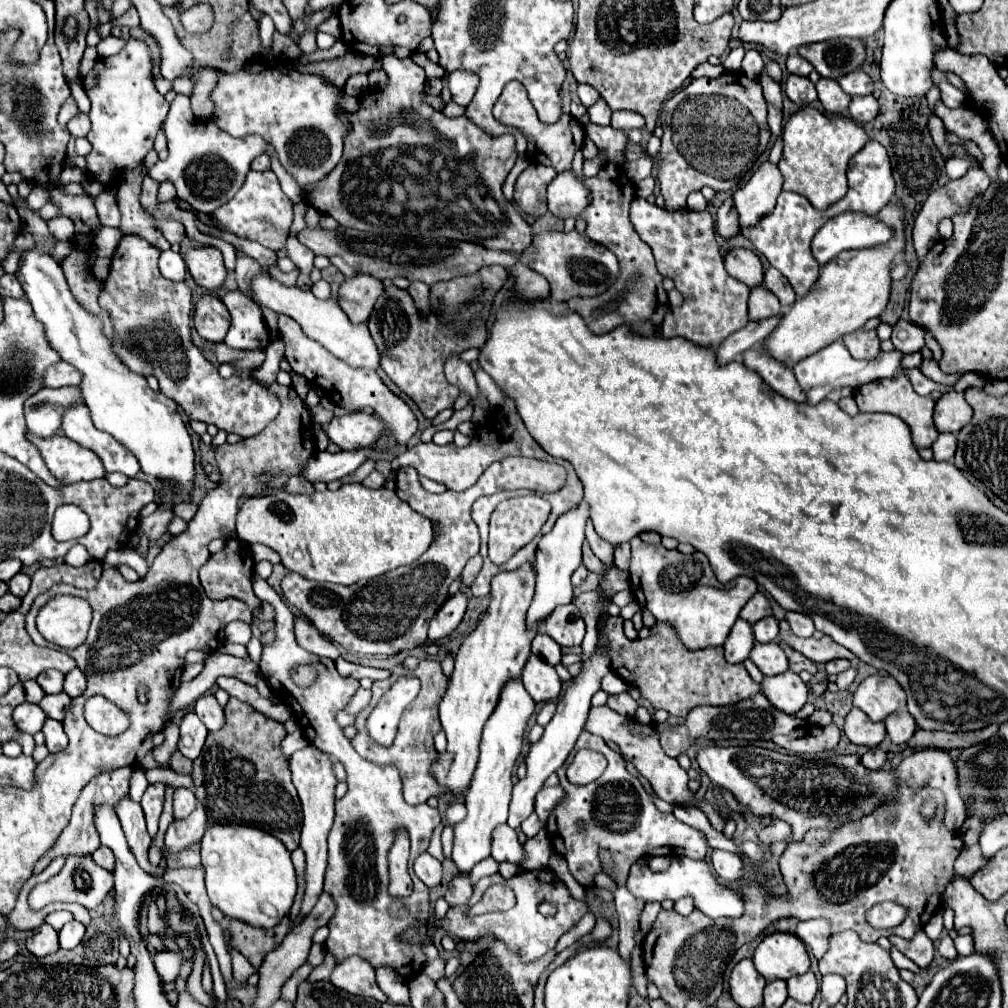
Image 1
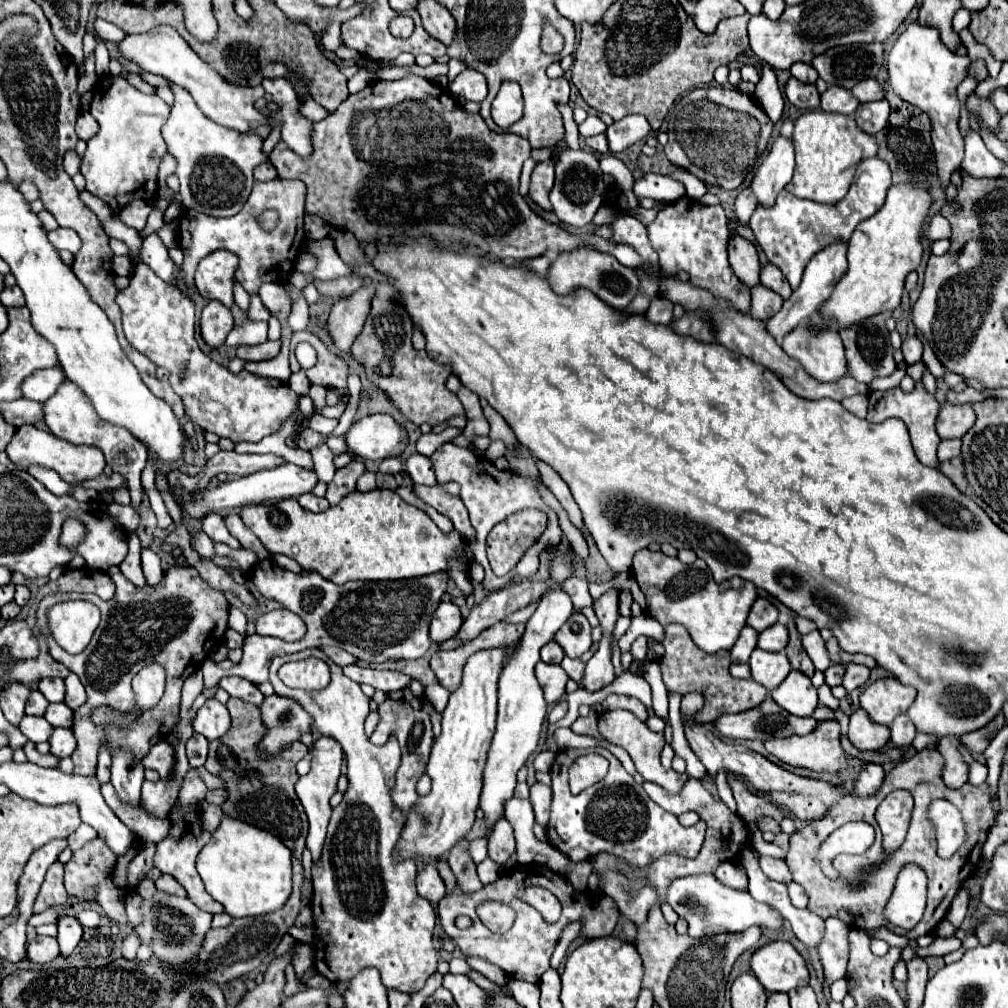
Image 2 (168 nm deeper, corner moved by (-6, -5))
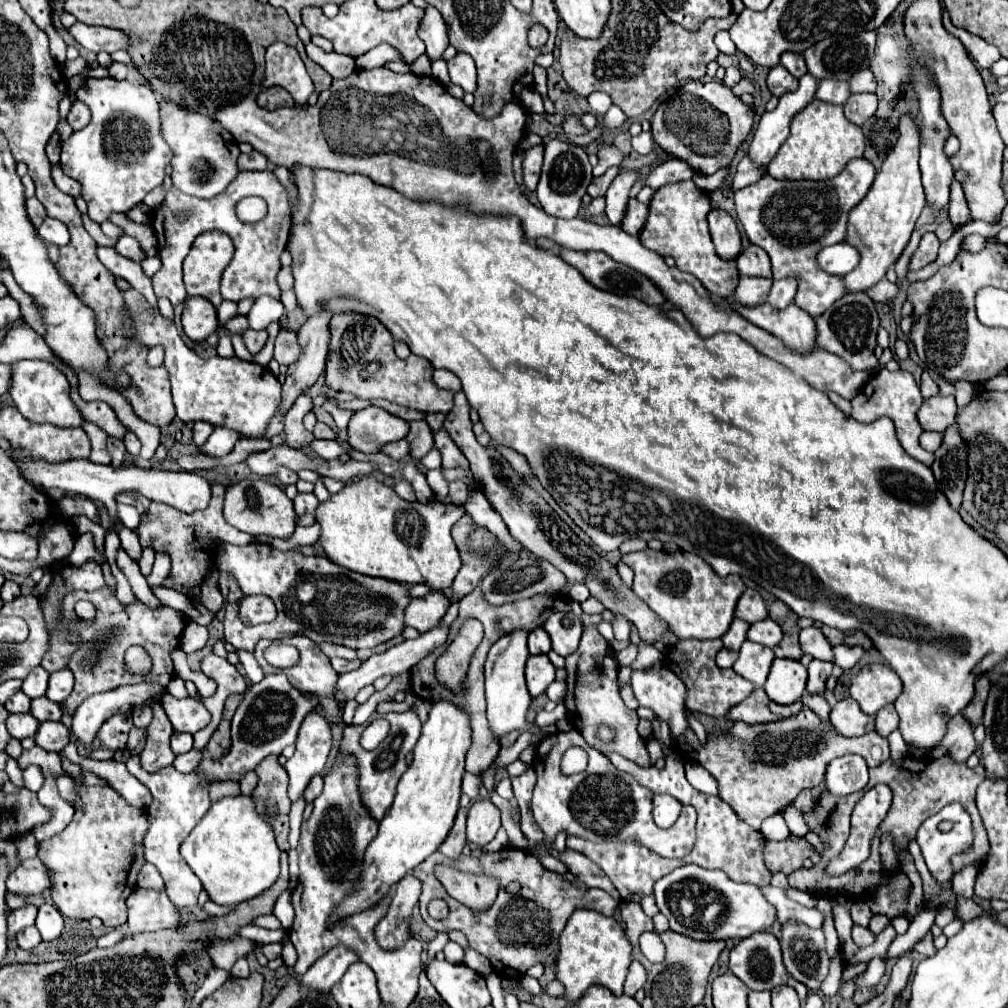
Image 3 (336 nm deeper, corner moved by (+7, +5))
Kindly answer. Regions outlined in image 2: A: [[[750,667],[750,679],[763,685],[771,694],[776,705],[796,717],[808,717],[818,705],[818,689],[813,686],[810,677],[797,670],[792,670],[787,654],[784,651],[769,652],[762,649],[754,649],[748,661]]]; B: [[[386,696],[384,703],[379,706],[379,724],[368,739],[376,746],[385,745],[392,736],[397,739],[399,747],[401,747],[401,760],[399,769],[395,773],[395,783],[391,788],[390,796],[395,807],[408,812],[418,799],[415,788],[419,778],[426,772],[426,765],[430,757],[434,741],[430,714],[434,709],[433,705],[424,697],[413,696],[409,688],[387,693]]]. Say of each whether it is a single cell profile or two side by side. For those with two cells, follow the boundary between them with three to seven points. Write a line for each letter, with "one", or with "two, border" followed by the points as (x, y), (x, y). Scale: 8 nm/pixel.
A: two, border (792, 670), (777, 686), (768, 692)
B: one

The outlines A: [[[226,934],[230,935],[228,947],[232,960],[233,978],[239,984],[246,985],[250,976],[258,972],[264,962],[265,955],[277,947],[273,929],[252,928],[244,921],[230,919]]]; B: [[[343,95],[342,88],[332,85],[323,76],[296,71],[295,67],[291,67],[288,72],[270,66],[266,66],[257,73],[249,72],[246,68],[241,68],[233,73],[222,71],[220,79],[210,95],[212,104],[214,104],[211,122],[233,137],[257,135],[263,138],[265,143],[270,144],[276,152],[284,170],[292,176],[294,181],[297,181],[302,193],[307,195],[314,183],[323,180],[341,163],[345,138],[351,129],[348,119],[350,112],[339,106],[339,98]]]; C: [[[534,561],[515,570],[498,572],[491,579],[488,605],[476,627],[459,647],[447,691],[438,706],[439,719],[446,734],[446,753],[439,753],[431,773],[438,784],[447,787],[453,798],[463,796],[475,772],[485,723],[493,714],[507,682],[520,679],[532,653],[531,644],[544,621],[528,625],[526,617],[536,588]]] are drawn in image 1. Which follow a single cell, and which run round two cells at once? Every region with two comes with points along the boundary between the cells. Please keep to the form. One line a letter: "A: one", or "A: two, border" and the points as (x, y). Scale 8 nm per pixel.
A: two, border (230, 945), (244, 957), (257, 971)
B: one
C: one

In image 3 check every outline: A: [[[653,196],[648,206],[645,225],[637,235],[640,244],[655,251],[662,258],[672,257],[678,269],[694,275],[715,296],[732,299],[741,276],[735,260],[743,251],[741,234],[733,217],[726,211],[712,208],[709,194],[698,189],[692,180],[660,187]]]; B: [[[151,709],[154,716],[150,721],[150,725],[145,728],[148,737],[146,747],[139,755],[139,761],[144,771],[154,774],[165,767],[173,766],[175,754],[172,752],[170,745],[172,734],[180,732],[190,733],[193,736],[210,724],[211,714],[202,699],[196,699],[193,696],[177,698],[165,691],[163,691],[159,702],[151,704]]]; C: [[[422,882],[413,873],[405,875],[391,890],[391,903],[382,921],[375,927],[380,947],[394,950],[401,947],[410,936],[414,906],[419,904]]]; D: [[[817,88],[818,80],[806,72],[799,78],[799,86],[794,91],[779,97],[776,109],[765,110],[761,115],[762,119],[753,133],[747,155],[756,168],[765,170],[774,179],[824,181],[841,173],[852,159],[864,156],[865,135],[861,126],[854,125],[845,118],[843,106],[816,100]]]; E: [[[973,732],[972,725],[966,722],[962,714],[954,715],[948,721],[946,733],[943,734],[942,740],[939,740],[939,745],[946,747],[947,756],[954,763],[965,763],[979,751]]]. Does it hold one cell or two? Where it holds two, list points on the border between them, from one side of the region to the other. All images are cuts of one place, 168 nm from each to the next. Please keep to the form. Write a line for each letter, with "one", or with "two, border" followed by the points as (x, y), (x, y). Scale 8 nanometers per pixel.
A: two, border (712, 208), (708, 213), (707, 223), (715, 252), (723, 260), (734, 261)
B: two, border (160, 701), (167, 716), (175, 731)
C: one
D: two, border (814, 97), (791, 119), (788, 126), (788, 135), (765, 170)
E: one

